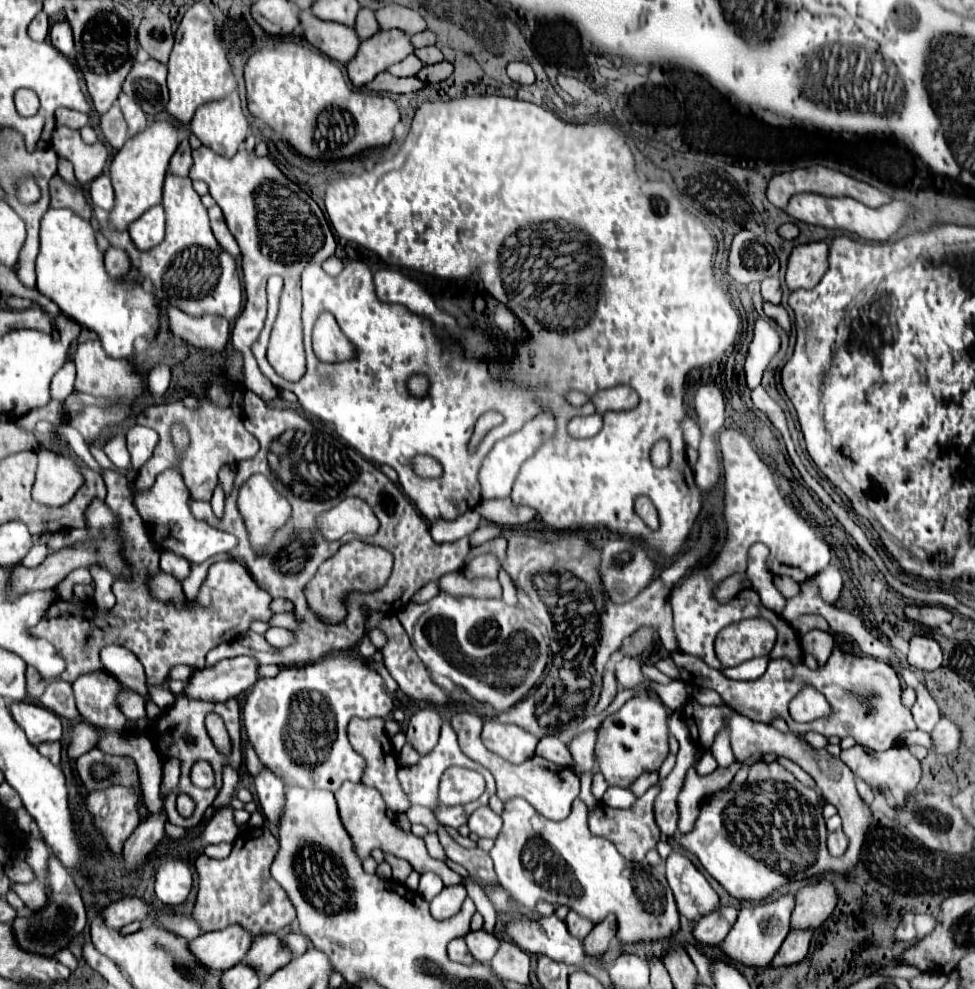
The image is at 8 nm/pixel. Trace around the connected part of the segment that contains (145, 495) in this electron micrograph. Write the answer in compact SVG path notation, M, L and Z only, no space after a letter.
M178 467L161 472L151 490L135 492L135 504L139 506L139 514L143 516L143 520L147 520L151 524L151 530L153 530L151 536L155 538L155 544L159 548L171 550L195 564L199 564L215 554L235 548L237 538L227 532L215 530L207 522L195 520L189 512L189 502L191 502L191 496L189 496L189 490L184 484Z

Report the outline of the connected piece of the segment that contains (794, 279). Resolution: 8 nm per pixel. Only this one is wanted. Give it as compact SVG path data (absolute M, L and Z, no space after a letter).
M811 242L795 246L789 262L787 262L787 288L799 290L799 288L815 288L823 274L827 272L827 254L829 246L825 242Z

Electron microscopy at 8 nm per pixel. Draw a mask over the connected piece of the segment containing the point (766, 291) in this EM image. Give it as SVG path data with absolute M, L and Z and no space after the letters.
M775 276L773 278L765 278L761 282L761 296L771 304L779 304L781 302L781 286L779 286L779 280Z

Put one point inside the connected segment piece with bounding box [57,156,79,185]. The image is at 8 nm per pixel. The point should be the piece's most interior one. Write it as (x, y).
(65, 168)

